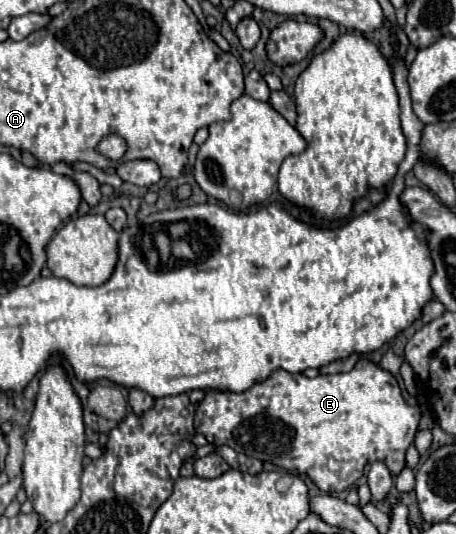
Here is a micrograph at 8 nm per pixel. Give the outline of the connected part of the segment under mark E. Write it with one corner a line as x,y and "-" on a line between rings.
360,357
348,373
306,377
302,373
292,375
278,369
270,379
256,383
244,393
210,389
198,403
194,427
212,445
228,445
236,453
256,457
262,463
272,463
290,473
308,475
326,493
340,493
364,475
366,463
382,461
392,475
398,475
406,467
406,449
414,441
418,421
420,413
404,401
400,385
392,373

